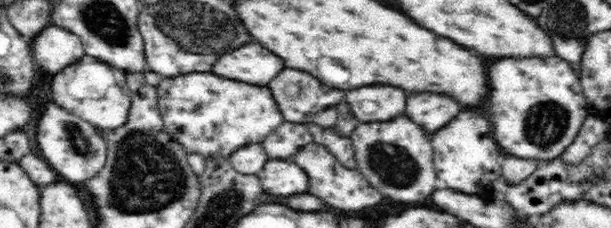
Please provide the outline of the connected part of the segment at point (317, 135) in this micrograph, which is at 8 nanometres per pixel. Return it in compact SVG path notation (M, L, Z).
M316 122L305 123L312 140L327 148L327 151L345 168L358 169L356 151L351 135L342 135L336 125L324 127Z

